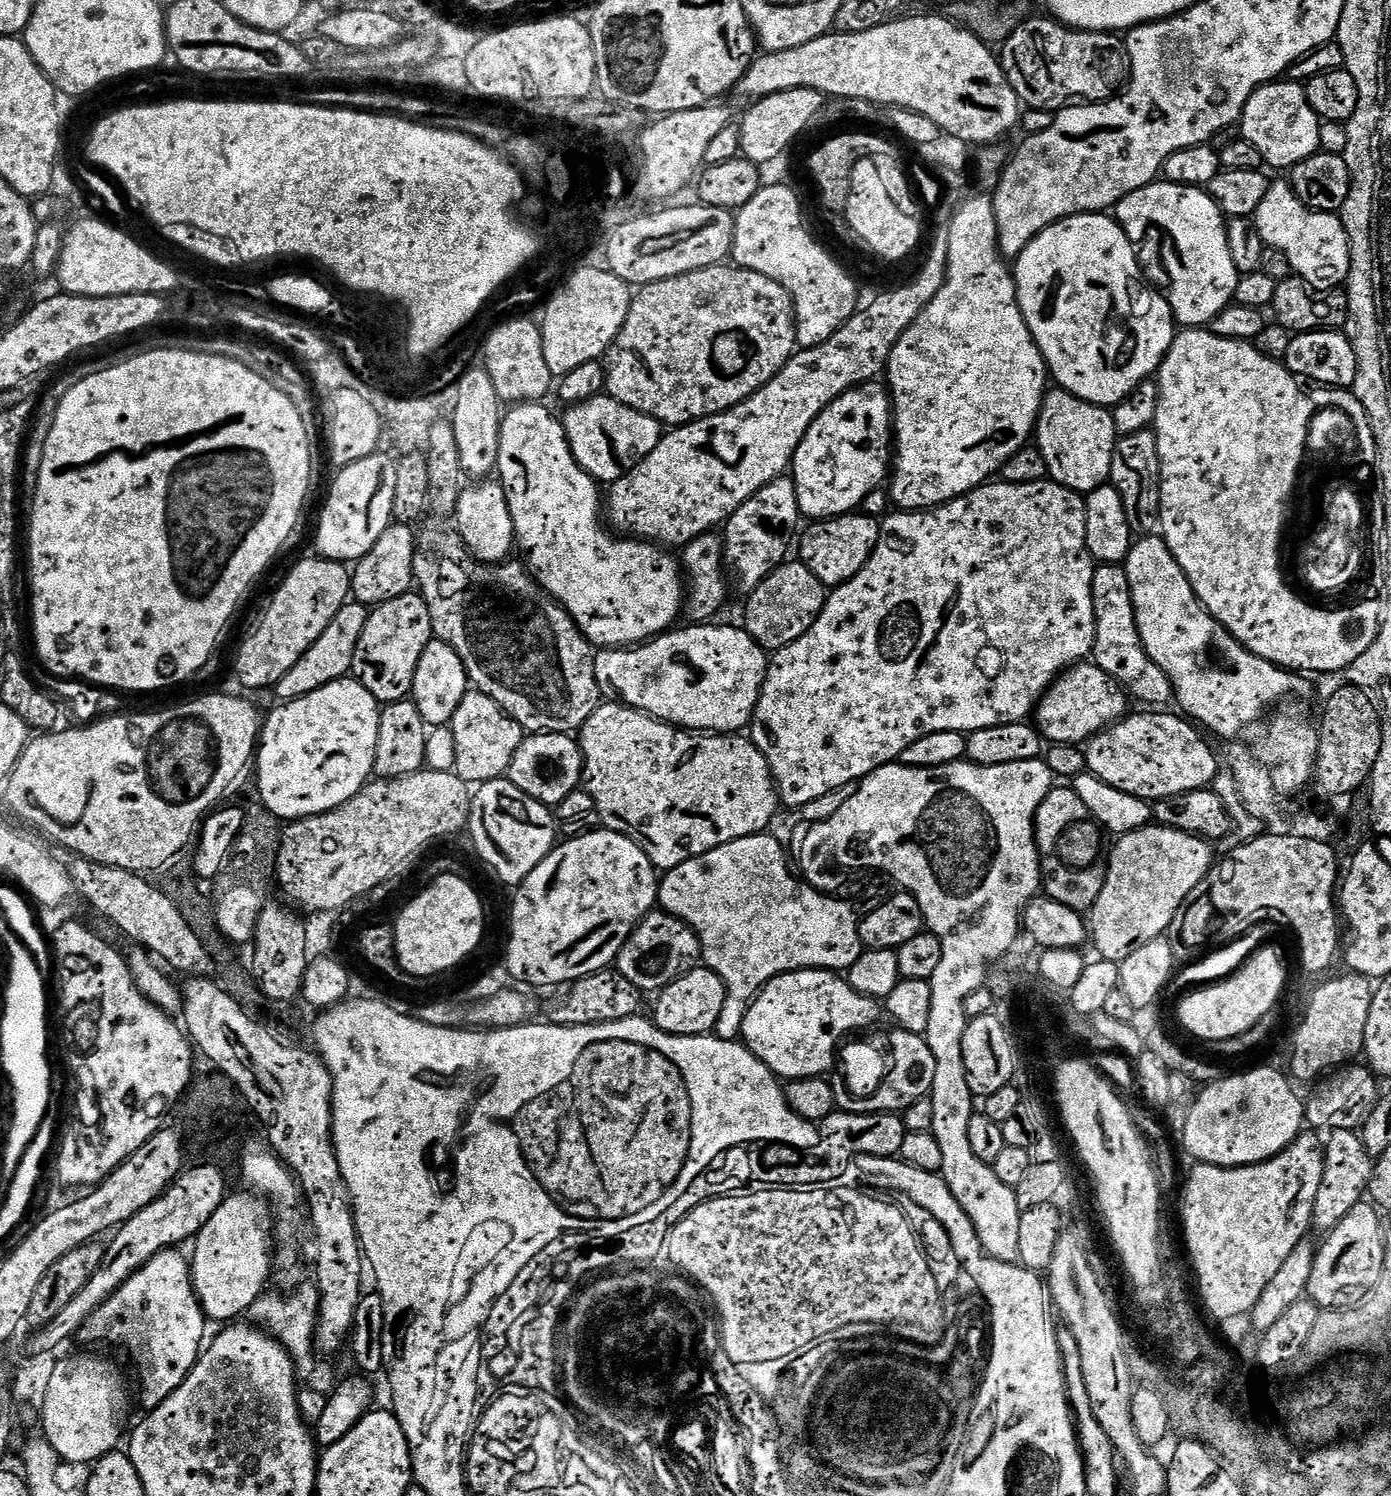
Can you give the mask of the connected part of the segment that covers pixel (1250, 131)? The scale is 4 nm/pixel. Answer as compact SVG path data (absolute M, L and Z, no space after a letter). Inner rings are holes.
M1279 80L1264 84L1251 95L1238 121L1241 139L1254 146L1269 167L1290 170L1298 162L1318 153L1320 147L1320 118L1315 114L1305 92L1297 81Z

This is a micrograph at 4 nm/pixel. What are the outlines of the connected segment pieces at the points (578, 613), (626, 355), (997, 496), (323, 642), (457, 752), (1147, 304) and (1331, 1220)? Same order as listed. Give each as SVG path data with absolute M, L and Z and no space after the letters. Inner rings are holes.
M540 402L517 404L509 407L500 421L496 472L510 506L516 544L519 551L521 548L528 555L526 567L536 583L571 614L589 644L601 649L643 644L669 631L677 623L675 620L681 619L686 599L681 561L655 543L639 538L617 538L609 531L602 519L601 485L589 472L580 469L572 457L563 423L557 417L555 420L551 410L544 406Z
M731 263L715 264L709 268L699 268L693 272L683 272L680 276L671 276L665 280L656 280L643 285L633 295L632 305L626 314L626 322L606 353L606 392L618 402L630 406L639 412L650 414L664 426L692 424L707 416L713 416L742 403L750 394L754 394L766 382L770 382L786 366L786 362L797 351L796 343L796 307L792 304L792 295L778 282L766 278L749 268L737 268Z
M1051 478L1034 481L1032 484L989 482L981 484L980 487L974 489L973 492L967 492L965 496L957 496L955 500L949 500L946 504L937 504L934 508L927 510L896 510L883 517L880 525L880 537L874 546L874 550L870 554L870 558L866 562L866 566L862 566L862 570L858 570L858 574L854 574L854 578L850 578L844 584L839 584L837 588L831 589L831 591L827 593L824 608L818 614L814 626L810 626L810 630L806 630L806 634L802 634L802 638L790 642L790 646L775 649L775 651L771 653L768 661L768 673L764 679L762 694L758 698L758 706L752 715L750 739L752 743L756 745L758 751L766 758L768 768L772 771L772 779L776 781L776 791L779 799L782 801L783 807L785 804L785 809L799 810L804 804L814 802L815 799L822 798L823 795L828 795L832 791L838 790L839 787L845 786L846 783L861 781L874 770L899 761L901 757L903 757L905 750L914 742L918 742L918 738L926 738L930 734L938 734L939 732L963 732L967 734L977 732L978 730L986 730L990 726L1018 724L1027 721L1029 717L1033 715L1040 697L1048 691L1049 684L1051 684L1061 672L1071 668L1073 664L1079 664L1085 658L1091 657L1092 647L1094 646L1094 634L1096 633L1094 602L1092 601L1092 573L1094 571L1094 561L1091 554L1088 552L1088 543L1086 542L1084 502L1085 497L1081 495L1081 493L1072 492L1066 486L1057 484L1056 481Z
M343 604L338 614L330 618L330 626L322 630L318 642L314 642L314 646L310 646L310 650L306 650L306 654L302 654L302 658L298 658L298 662L294 662L294 666L290 666L290 670L286 670L286 674L282 674L282 678L274 685L277 701L297 700L306 694L314 694L314 690L322 690L322 686L330 682L345 679L352 671L354 650L358 646L358 638L362 638L362 630L366 630L369 611L367 604Z
M470 690L465 694L458 710L454 710L450 727L452 750L456 758L454 771L469 786L501 779L526 735L526 730L513 716L506 715L494 698L479 690Z
M1083 212L1077 216L1067 216L1064 220L1054 222L1046 230L1042 230L1014 260L1016 303L1020 306L1020 313L1024 316L1024 321L1034 338L1034 342L1040 347L1040 352L1044 356L1044 362L1051 379L1055 383L1057 380L1060 383L1057 385L1063 391L1070 393L1071 396L1076 396L1078 399L1091 404L1098 404L1101 408L1111 409L1113 406L1121 404L1143 380L1155 377L1159 373L1160 363L1164 360L1164 355L1170 350L1178 331L1172 308L1168 305L1167 295L1160 293L1159 296L1144 281L1144 276L1140 273L1140 260L1136 257L1136 248L1137 245L1128 239L1128 235L1121 230L1120 225L1116 223L1111 215L1099 212Z
M1337 1128L1327 1133L1328 1144L1323 1145L1324 1169L1322 1180L1318 1186L1318 1196L1314 1198L1312 1211L1312 1228L1327 1234L1346 1218L1346 1214L1354 1206L1358 1206L1365 1199L1368 1184L1372 1180L1374 1158L1366 1150L1359 1135L1350 1128Z

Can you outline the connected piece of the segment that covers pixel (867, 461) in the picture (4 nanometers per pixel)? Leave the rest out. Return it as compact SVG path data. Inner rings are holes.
M869 382L842 393L818 414L792 459L790 479L796 487L801 517L815 522L855 513L866 494L885 483L893 448L894 409L887 387Z

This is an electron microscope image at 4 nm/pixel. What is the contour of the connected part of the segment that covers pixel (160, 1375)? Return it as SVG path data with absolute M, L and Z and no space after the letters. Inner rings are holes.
M165 1250L98 1305L81 1326L78 1340L84 1344L104 1343L125 1348L140 1375L140 1400L145 1409L151 1410L182 1386L189 1370L200 1359L205 1343L204 1324L204 1309L192 1288L189 1257L180 1250Z

